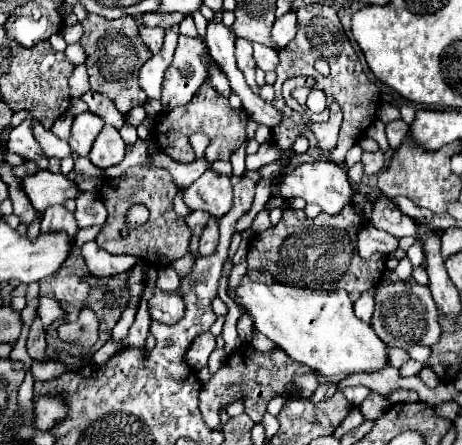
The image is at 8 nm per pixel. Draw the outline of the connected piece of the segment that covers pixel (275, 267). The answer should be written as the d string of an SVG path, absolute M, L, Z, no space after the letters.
M352 202L346 204L338 216L320 214L318 220L306 218L304 210L284 210L282 220L276 226L256 234L250 242L248 270L268 270L280 284L290 286L312 286L326 290L342 288L350 294L350 300L356 302L362 292L380 282L386 270L386 258L382 254L374 254L368 260L358 256L358 230L366 224L366 216L356 210Z

